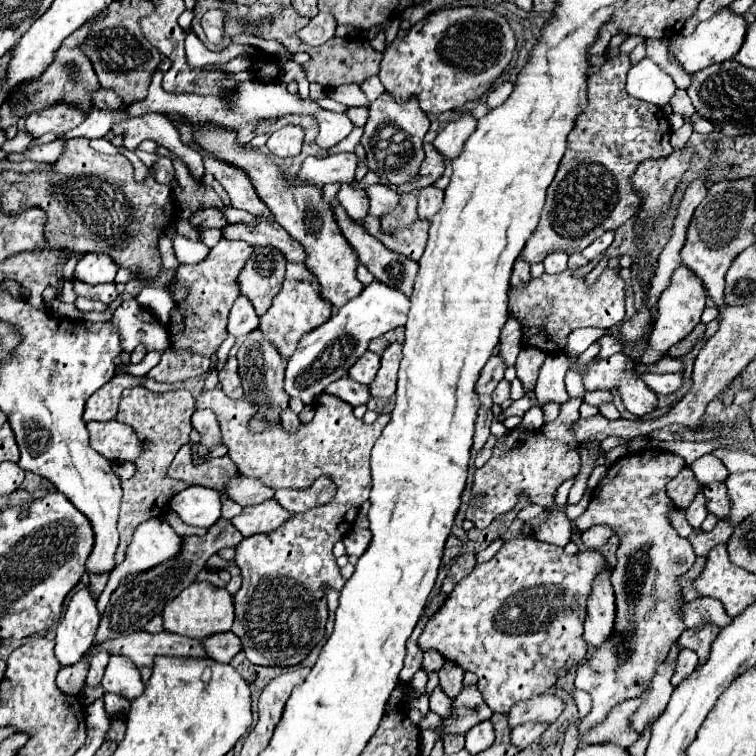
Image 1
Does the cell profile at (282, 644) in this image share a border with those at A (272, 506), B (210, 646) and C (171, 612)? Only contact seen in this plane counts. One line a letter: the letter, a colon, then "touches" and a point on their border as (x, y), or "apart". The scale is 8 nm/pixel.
A: touches (270, 531)
B: touches (239, 638)
C: touches (234, 612)

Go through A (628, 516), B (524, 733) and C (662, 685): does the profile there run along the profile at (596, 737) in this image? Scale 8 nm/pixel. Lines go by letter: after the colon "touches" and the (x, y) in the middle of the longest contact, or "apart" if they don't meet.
A: touches (608, 713)
B: apart
C: touches (632, 716)

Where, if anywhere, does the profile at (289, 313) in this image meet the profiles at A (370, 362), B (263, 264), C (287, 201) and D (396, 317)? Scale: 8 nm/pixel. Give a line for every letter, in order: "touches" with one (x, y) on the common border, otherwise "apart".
A: apart
B: touches (278, 292)
C: touches (318, 286)
D: touches (308, 332)

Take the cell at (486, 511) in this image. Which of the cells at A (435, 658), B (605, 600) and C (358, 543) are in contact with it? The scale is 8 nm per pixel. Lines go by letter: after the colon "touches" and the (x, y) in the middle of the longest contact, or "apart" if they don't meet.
A: apart
B: apart
C: apart

